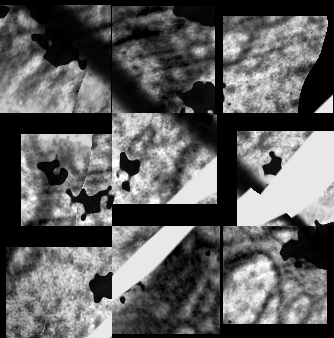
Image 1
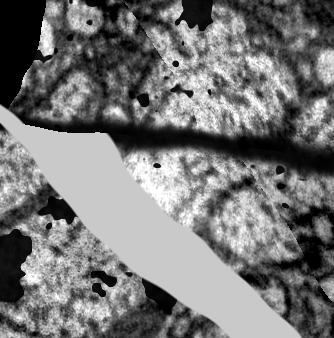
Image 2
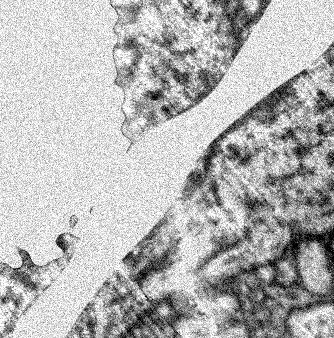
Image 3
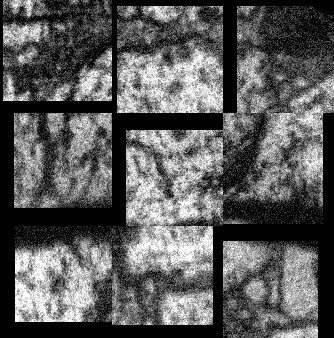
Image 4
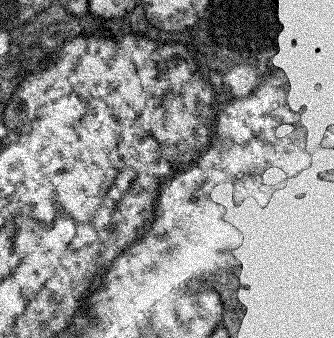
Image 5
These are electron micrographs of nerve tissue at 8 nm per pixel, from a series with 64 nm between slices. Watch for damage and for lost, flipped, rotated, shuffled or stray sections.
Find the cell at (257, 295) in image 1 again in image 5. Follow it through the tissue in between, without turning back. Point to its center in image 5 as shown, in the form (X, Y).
(184, 321)

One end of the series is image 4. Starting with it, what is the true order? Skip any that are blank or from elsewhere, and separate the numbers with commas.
4, 3, 5, 2, 1

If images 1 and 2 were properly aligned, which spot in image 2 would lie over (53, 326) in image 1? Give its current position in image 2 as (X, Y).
(50, 310)

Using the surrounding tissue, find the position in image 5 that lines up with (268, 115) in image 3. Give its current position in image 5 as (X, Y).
(216, 159)

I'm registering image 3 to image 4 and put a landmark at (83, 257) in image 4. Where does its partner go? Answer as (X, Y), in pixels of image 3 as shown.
(89, 319)

